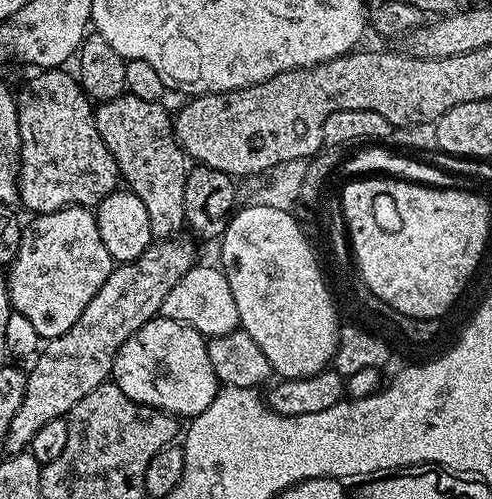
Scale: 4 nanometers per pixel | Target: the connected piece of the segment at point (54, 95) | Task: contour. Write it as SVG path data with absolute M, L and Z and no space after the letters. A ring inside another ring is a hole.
M44 69L42 72L36 73L36 78L24 88L18 91L17 101L19 104L19 127L21 128L21 152L19 153L19 201L23 208L27 208L32 215L48 214L49 212L57 212L66 206L86 206L94 208L103 199L110 198L111 194L120 185L121 179L119 169L113 160L113 156L109 152L109 148L105 148L105 140L101 140L101 132L97 132L97 124L95 123L95 112L93 109L92 99L88 98L79 84L79 79L74 73L66 74L66 69Z

